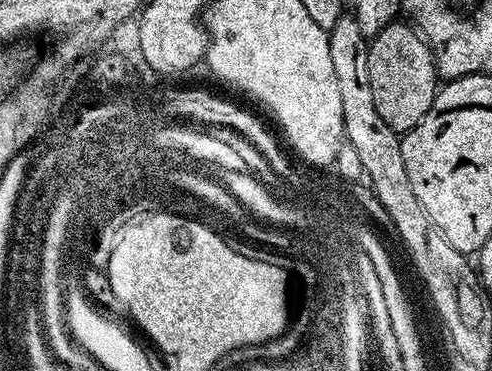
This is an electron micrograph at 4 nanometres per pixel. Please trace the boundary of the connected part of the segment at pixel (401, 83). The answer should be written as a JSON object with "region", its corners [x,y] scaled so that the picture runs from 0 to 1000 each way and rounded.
{"region":[[[819,57],[799,59],[752,108],[746,162],[750,218],[758,229],[758,283],[766,283],[766,305],[774,305],[801,353],[833,353],[864,315],[864,305],[872,305],[888,243],[884,156],[876,151],[866,105],[841,70]]]}

